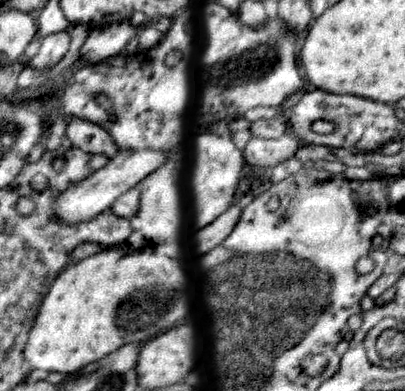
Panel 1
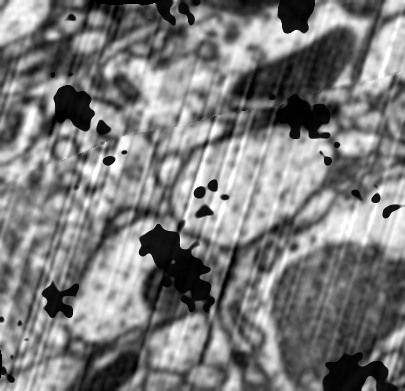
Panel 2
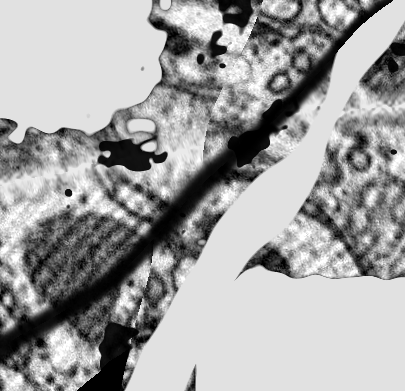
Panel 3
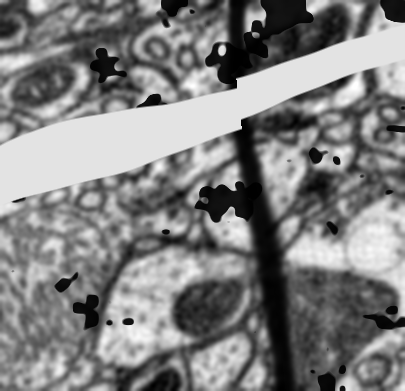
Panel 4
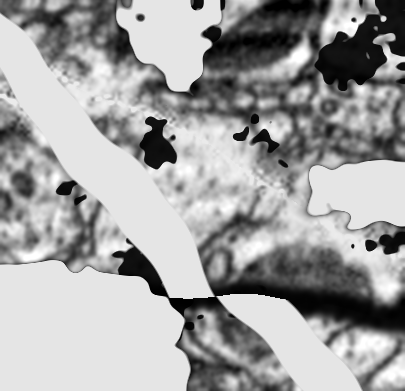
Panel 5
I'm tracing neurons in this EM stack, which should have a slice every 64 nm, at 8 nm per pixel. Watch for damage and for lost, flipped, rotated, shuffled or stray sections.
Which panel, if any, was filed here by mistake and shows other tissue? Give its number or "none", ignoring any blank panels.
none

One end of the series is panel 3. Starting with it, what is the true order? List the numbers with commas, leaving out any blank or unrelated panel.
3, 1, 4, 2, 5

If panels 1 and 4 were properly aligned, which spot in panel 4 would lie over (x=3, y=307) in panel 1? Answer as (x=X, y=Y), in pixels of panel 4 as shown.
(x=62, y=298)

